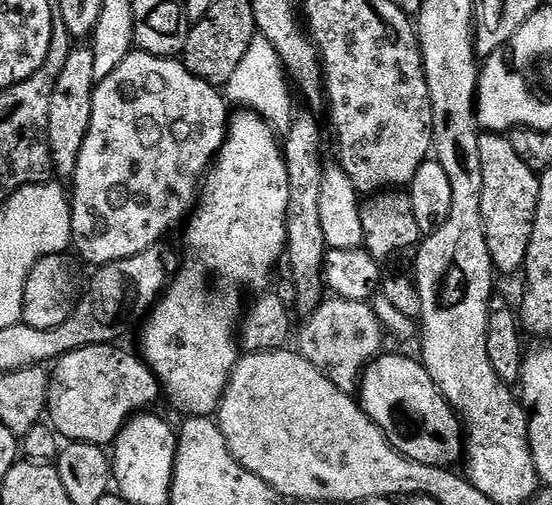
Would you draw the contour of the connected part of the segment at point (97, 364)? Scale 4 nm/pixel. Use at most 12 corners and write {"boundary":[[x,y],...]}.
{"boundary":[[89,345],[53,362],[59,438],[109,446],[160,401],[137,352]]}

